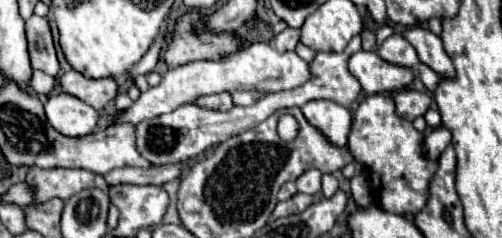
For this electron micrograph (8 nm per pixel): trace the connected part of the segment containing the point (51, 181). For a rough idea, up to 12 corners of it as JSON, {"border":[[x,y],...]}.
{"border":[[31,166],[35,202],[67,200],[91,188],[95,174],[79,168]]}

